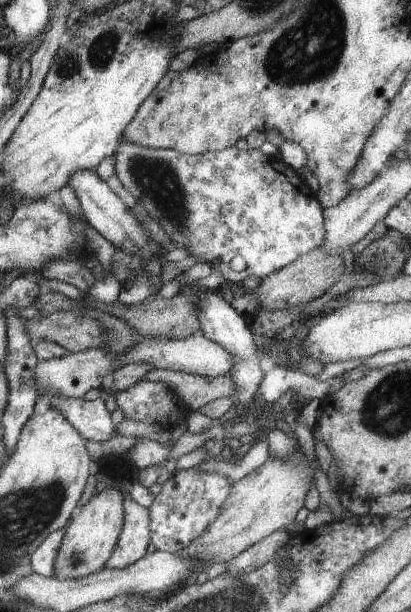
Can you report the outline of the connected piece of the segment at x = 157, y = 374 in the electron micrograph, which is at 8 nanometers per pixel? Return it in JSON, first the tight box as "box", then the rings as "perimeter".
{"box":[142,368,234,410],"perimeter":[[[151,368],[143,374],[142,381],[166,383],[189,410],[197,410],[218,397],[229,398],[234,391],[229,373],[210,378],[175,370]]]}

